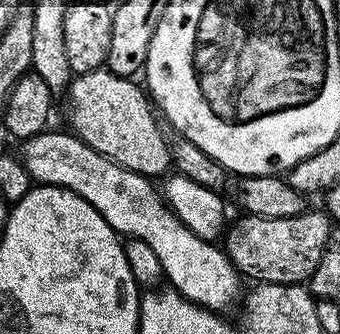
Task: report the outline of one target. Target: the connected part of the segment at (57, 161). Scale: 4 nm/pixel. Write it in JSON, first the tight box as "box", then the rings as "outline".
{"box":[19,129,239,313],"outline":[[[46,129],[20,144],[19,158],[25,164],[27,173],[33,178],[34,184],[62,187],[68,191],[74,191],[79,197],[86,199],[104,217],[107,225],[111,225],[111,229],[116,231],[118,236],[147,241],[147,245],[151,245],[152,251],[155,252],[155,257],[159,257],[161,274],[167,283],[169,279],[168,286],[185,299],[198,303],[200,307],[208,307],[214,313],[224,312],[224,307],[231,306],[233,298],[237,295],[239,273],[234,269],[229,258],[225,256],[224,250],[216,242],[201,239],[195,233],[191,233],[191,229],[187,229],[187,225],[183,225],[183,221],[179,221],[179,217],[165,202],[162,192],[158,188],[157,191],[153,188],[154,180],[150,176],[135,173],[131,169],[103,157],[103,153],[95,153],[95,149],[91,149],[91,145],[87,145],[68,130],[65,131]]]}

